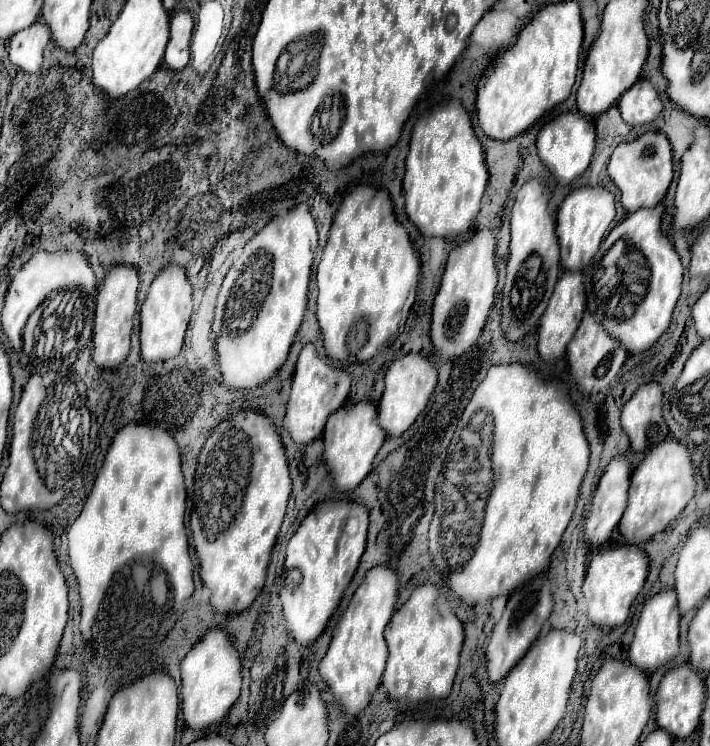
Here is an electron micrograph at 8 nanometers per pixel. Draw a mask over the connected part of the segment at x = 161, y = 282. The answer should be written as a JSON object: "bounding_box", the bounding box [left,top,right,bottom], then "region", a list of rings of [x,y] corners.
{"bounding_box":[139,264,193,362],"region":[[[175,264],[165,266],[153,280],[149,294],[141,308],[139,340],[141,340],[141,358],[145,362],[167,360],[167,358],[175,358],[179,354],[191,310],[193,310],[193,296],[191,296],[191,284],[187,280],[185,268],[175,266]]]}

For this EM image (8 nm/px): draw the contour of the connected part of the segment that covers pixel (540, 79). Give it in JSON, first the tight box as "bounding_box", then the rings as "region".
{"bounding_box":[477,2,583,140],"region":[[[557,2],[557,4],[547,4],[545,8],[541,8],[533,16],[533,20],[521,28],[515,44],[509,46],[497,58],[495,68],[487,70],[483,78],[479,80],[477,118],[479,118],[481,130],[493,140],[509,140],[525,132],[535,120],[539,120],[553,106],[565,102],[575,84],[581,40],[583,40],[583,22],[579,14],[579,6],[575,2]]]}

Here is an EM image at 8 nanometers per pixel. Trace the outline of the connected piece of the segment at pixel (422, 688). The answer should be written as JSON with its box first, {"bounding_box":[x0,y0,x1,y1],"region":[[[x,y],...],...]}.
{"bounding_box":[383,584,463,702],"region":[[[423,584],[415,588],[411,598],[393,614],[385,628],[385,642],[389,646],[387,668],[383,672],[383,688],[391,698],[407,698],[421,702],[429,698],[447,698],[459,668],[459,652],[463,646],[463,624],[453,614],[447,602],[447,614],[441,612],[441,592]]]}

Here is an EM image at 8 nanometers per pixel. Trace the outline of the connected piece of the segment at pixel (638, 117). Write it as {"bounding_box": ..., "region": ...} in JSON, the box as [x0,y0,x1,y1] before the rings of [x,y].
{"bounding_box":[617,78,663,126],"region":[[[639,78],[633,84],[633,88],[623,92],[617,106],[619,106],[621,118],[629,126],[649,124],[663,110],[663,102],[659,100],[659,92],[653,88],[653,84],[647,78]]]}

